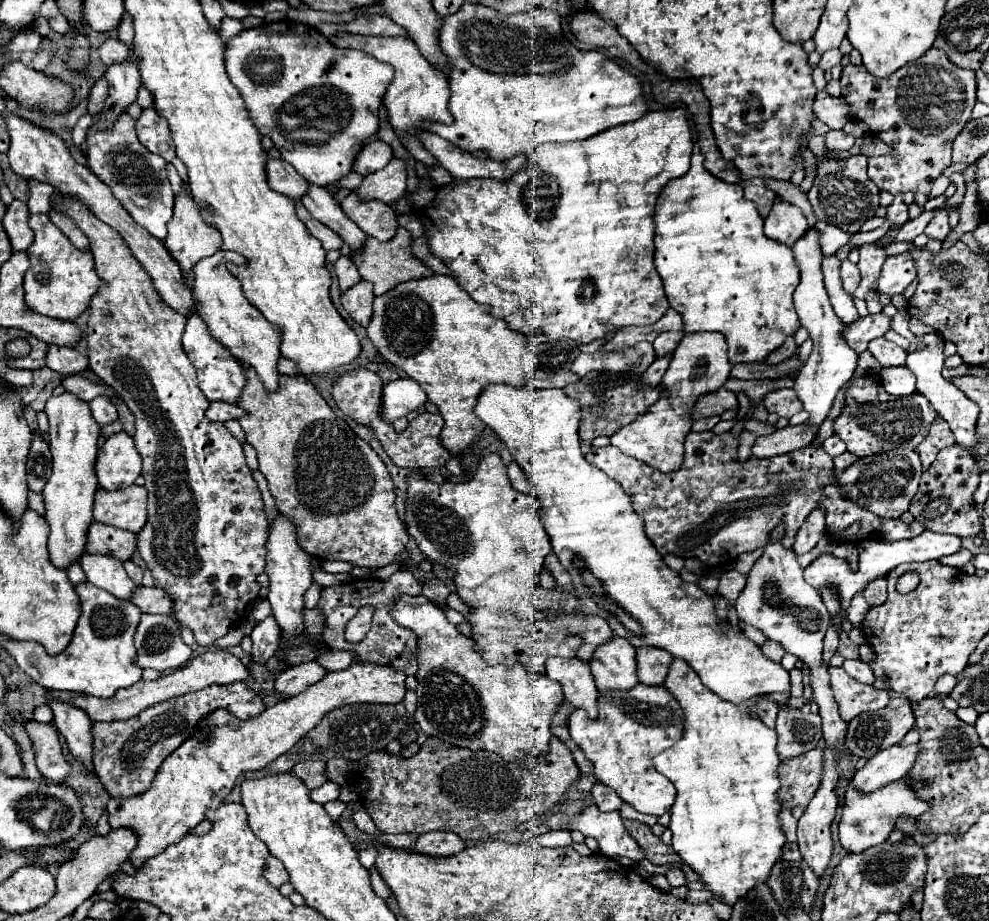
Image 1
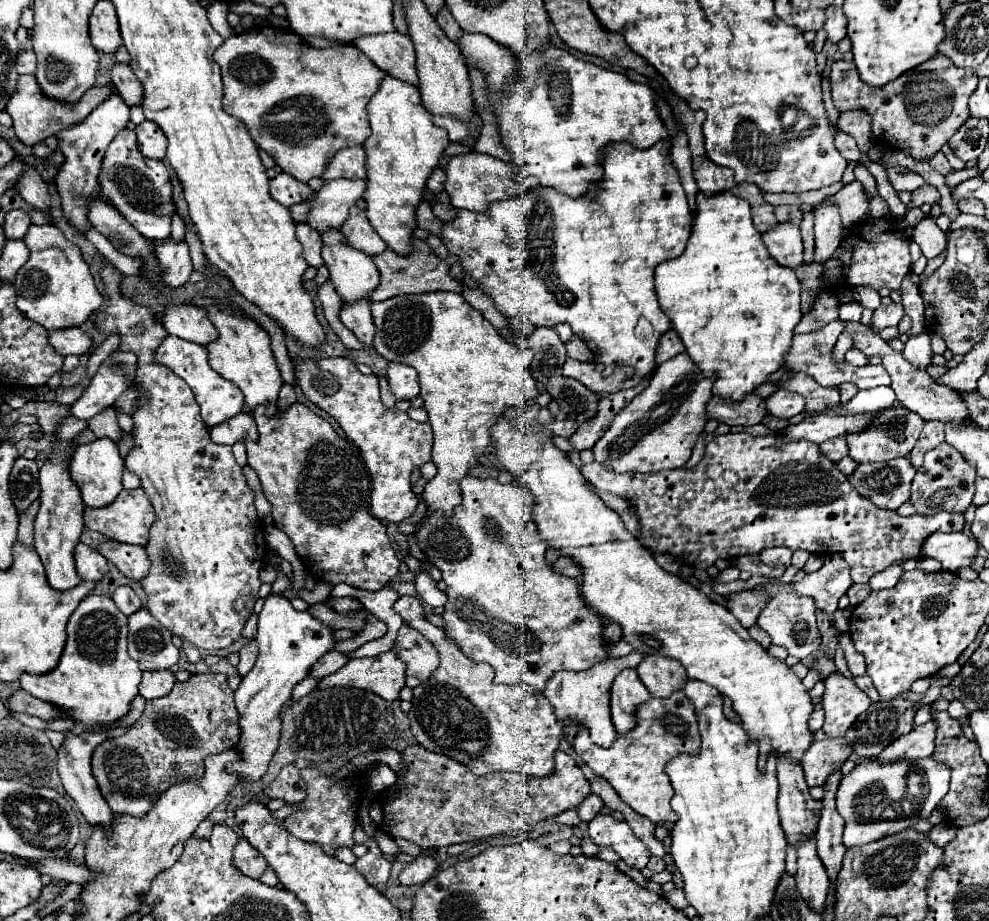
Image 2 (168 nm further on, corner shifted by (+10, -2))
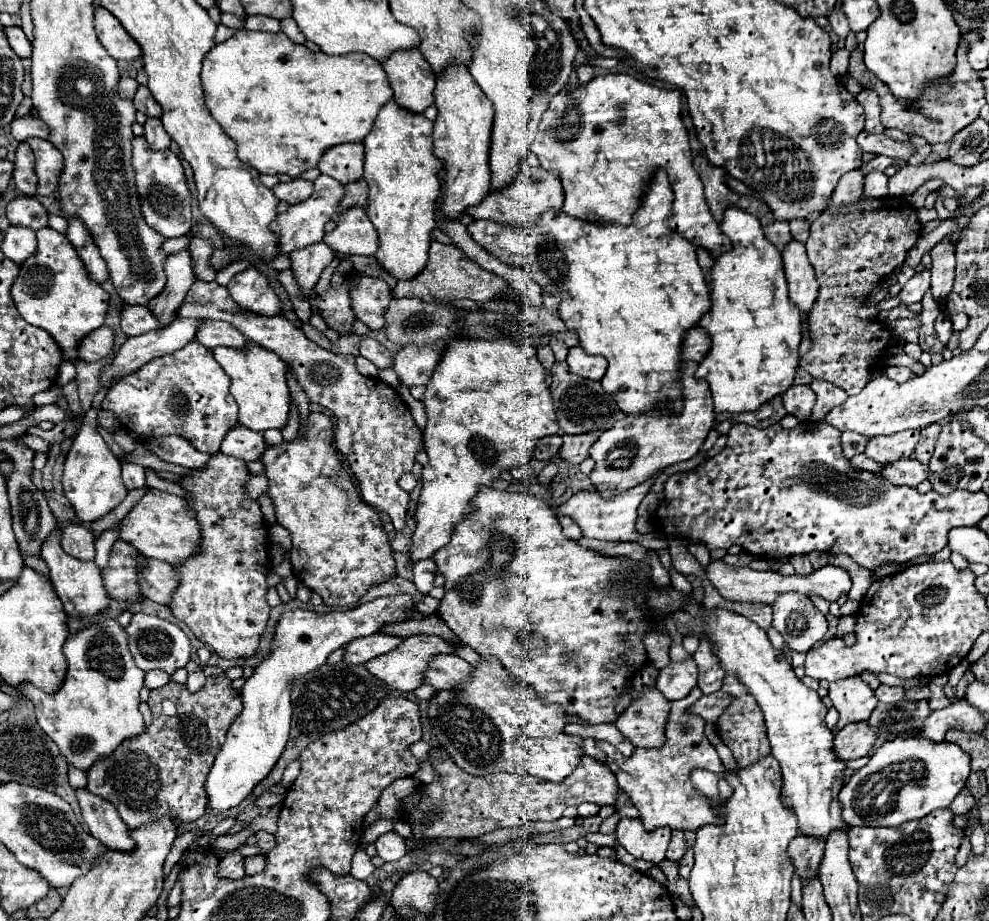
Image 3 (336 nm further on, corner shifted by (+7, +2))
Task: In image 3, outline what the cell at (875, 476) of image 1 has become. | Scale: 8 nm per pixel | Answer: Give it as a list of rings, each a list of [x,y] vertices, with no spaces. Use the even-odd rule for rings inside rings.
[[[913,457],[893,461],[893,465],[883,465],[879,471],[879,477],[885,477],[885,481],[893,481],[893,485],[913,485],[913,487],[925,481],[927,475],[929,467]]]

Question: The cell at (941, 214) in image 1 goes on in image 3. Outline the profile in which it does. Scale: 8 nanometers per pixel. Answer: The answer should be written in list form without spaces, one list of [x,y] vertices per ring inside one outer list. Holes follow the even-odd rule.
[[[943,237],[937,245],[933,245],[931,253],[931,291],[935,301],[943,303],[953,287],[953,271],[955,271],[955,251],[947,237]]]

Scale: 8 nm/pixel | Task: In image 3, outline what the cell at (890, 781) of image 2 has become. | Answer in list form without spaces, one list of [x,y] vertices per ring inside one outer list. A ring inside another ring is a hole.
[[[915,737],[885,741],[869,757],[869,763],[841,787],[841,817],[849,827],[897,827],[905,821],[921,819],[935,809],[949,807],[965,787],[969,773],[969,757],[959,745]]]

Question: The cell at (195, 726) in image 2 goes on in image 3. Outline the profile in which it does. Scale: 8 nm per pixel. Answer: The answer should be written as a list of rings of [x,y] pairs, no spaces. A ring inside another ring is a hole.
[[[207,665],[205,677],[205,685],[195,693],[191,693],[187,685],[179,685],[175,681],[167,683],[165,687],[153,689],[149,697],[153,723],[149,725],[149,729],[141,733],[141,737],[131,737],[129,741],[123,741],[109,757],[103,757],[101,761],[97,761],[97,765],[93,765],[93,769],[89,769],[87,789],[111,801],[129,829],[157,821],[167,813],[171,813],[181,823],[191,823],[205,813],[205,773],[209,773],[225,741],[227,729],[243,709],[241,697],[233,689],[231,679],[225,675],[225,669]],[[163,701],[171,701],[173,707],[165,707]]]

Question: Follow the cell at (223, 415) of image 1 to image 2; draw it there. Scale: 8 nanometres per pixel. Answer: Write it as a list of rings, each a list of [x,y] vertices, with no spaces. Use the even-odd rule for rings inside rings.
[[[238,413],[228,423],[218,425],[218,429],[210,431],[210,439],[218,445],[234,445],[238,441],[258,441],[258,431],[252,415]]]

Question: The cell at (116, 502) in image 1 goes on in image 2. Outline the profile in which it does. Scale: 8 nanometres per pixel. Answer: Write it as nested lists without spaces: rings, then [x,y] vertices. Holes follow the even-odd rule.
[[[142,489],[122,491],[114,503],[110,503],[102,509],[84,509],[84,525],[88,529],[98,531],[112,541],[140,545],[140,547],[144,547],[148,543],[148,531],[150,531],[150,525],[154,523],[154,519],[156,519],[154,507]]]

